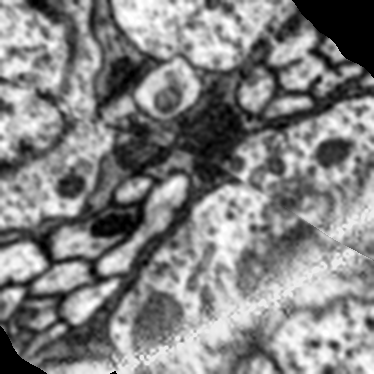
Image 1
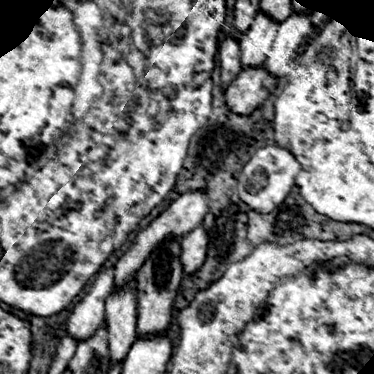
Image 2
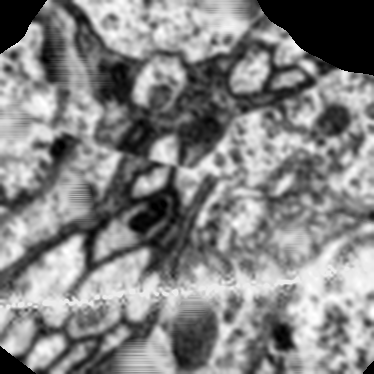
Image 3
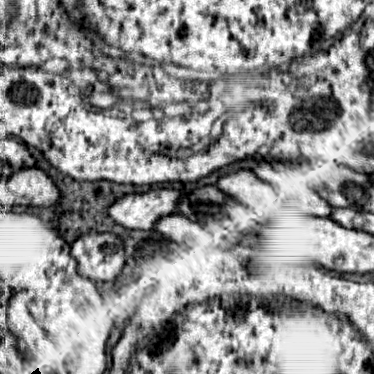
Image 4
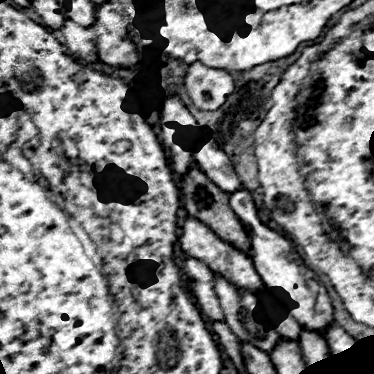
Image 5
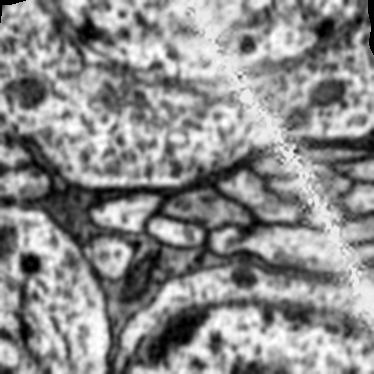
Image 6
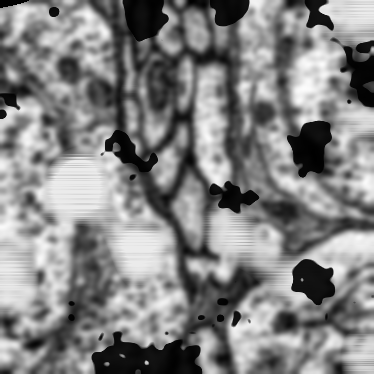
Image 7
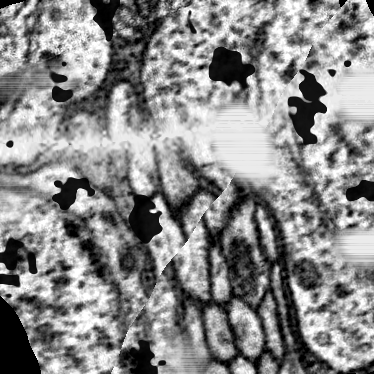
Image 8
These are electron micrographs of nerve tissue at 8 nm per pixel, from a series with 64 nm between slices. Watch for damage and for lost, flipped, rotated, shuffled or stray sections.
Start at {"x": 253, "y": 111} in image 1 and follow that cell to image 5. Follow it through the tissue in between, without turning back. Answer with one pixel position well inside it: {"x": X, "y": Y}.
{"x": 117, "y": 48}

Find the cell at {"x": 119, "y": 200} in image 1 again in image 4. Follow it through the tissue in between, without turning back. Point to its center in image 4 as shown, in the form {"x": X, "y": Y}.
{"x": 181, "y": 230}

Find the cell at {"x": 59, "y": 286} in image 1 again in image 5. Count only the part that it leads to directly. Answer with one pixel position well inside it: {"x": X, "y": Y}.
{"x": 199, "y": 241}

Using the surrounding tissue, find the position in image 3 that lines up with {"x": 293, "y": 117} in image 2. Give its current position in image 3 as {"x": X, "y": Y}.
{"x": 203, "y": 42}

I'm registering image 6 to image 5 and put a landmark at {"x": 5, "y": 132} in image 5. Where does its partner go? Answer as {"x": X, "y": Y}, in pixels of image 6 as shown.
{"x": 72, "y": 53}

